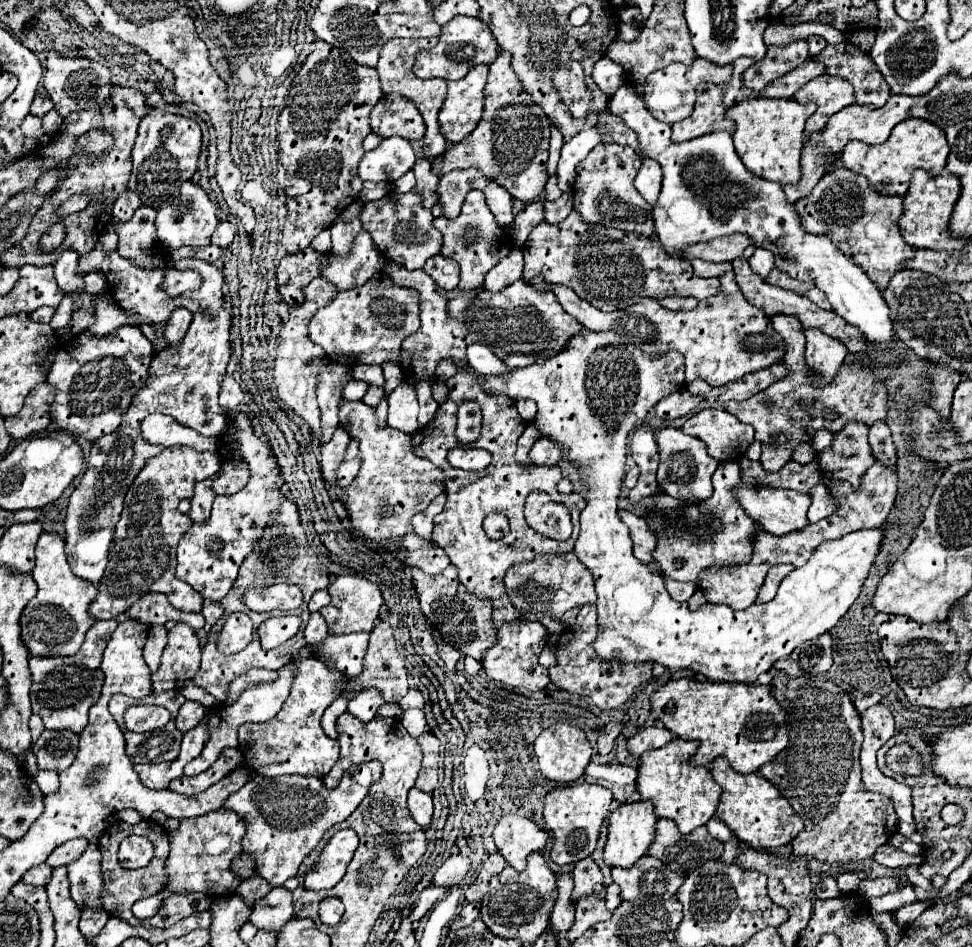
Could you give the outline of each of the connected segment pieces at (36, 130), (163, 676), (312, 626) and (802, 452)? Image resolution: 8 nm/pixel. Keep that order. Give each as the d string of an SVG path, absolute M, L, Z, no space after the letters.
M29 114L29 116L25 116L25 120L21 122L21 132L25 134L25 136L35 136L35 138L41 138L45 132L41 130L41 120L37 118L37 116L33 116L33 114Z
M175 624L169 630L169 644L165 646L161 658L159 670L151 676L153 680L153 690L169 690L185 680L191 680L197 670L199 670L199 660L201 660L201 646L197 636L193 634L193 628L187 624Z
M313 612L309 622L307 622L307 628L305 628L305 640L309 644L319 644L325 636L327 636L327 624L325 620L319 616L319 612Z
M799 442L793 446L793 460L799 462L799 464L807 464L813 460L813 448L811 448L811 442Z

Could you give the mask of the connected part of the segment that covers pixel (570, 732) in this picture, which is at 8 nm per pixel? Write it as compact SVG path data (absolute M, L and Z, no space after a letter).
M553 724L547 730L543 730L537 740L535 740L535 754L539 760L539 770L545 778L555 780L559 784L575 782L577 778L583 776L587 764L591 762L591 744L585 738L585 732L567 724Z

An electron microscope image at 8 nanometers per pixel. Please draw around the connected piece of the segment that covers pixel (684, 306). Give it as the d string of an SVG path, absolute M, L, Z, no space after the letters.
M669 296L661 300L661 306L667 310L693 310L697 306L697 300L691 296Z

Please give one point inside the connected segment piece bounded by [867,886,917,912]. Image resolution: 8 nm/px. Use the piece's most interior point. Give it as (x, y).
(894, 901)

